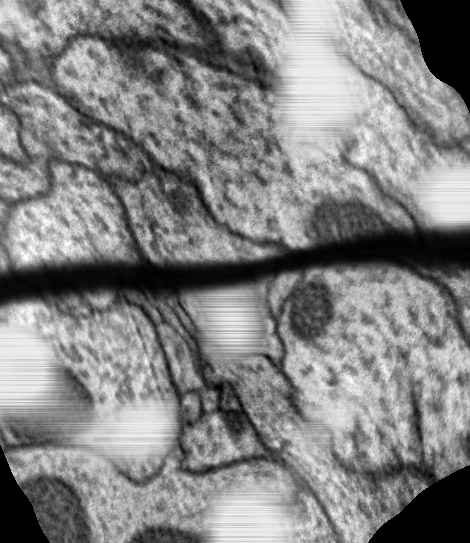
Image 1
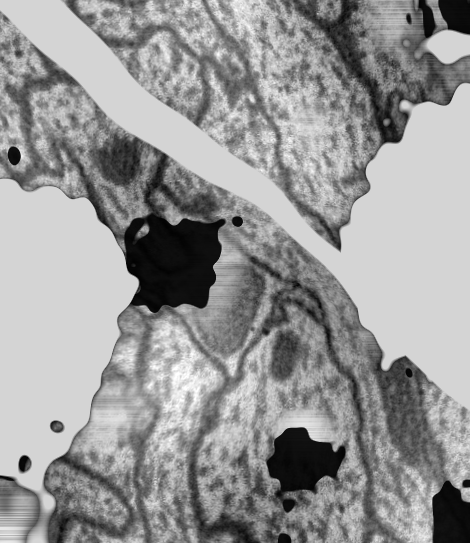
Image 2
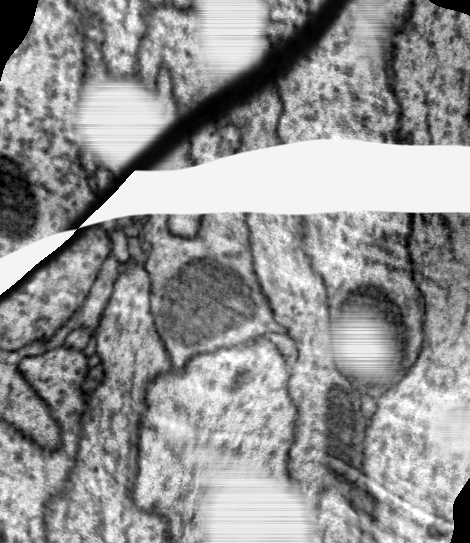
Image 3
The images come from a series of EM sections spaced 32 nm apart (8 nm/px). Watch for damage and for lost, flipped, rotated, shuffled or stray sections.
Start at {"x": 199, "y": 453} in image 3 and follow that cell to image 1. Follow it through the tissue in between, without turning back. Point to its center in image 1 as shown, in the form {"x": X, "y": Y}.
{"x": 379, "y": 358}

